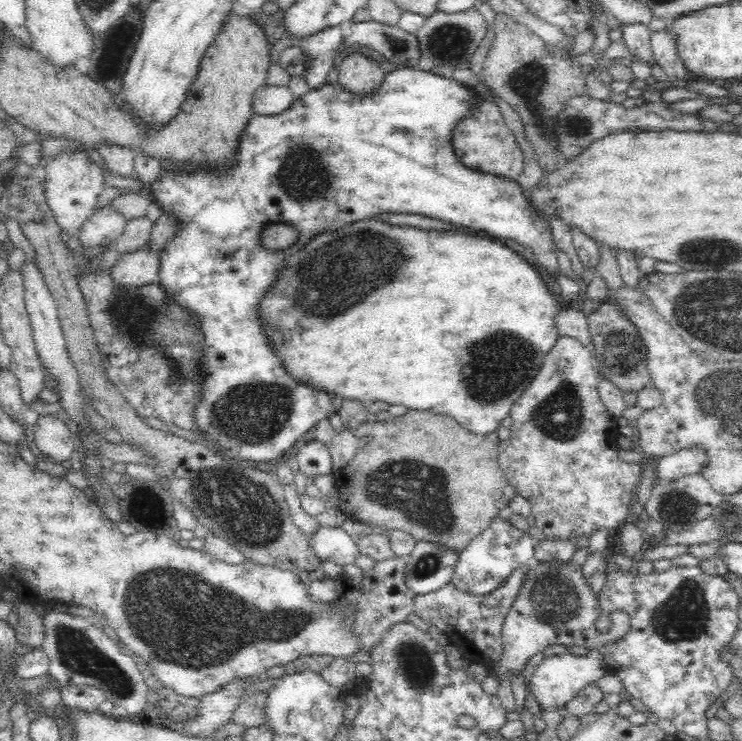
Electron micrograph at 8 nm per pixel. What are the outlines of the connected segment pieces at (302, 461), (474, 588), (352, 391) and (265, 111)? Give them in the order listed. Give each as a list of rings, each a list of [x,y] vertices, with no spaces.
[[[318,440],[306,443],[298,452],[298,464],[307,481],[318,476],[334,474],[333,459],[329,449]]]
[[[498,516],[482,534],[474,538],[458,554],[451,576],[452,586],[472,596],[492,594],[496,588],[500,588],[508,580],[508,576],[514,570],[527,567],[533,562],[534,550],[534,542],[530,535],[514,528],[509,522]]]
[[[364,219],[356,222],[351,222],[343,227],[338,227],[333,231],[324,231],[323,233],[314,235],[308,242],[305,242],[297,251],[290,253],[287,257],[283,258],[281,265],[275,272],[275,279],[273,283],[262,293],[257,305],[255,306],[255,318],[259,322],[259,330],[265,338],[265,344],[269,346],[271,353],[282,368],[285,368],[287,374],[294,383],[304,384],[304,387],[318,391],[318,393],[324,393],[328,397],[338,396],[342,398],[342,401],[354,401],[360,402],[362,406],[371,405],[373,402],[386,402],[390,406],[406,406],[408,411],[427,411],[434,415],[445,415],[454,419],[458,425],[462,426],[468,433],[480,435],[480,437],[487,437],[490,434],[496,433],[496,430],[500,428],[501,421],[510,415],[513,405],[525,394],[525,390],[531,386],[534,381],[538,370],[544,362],[546,354],[554,346],[556,339],[558,338],[555,330],[553,329],[553,316],[558,311],[558,305],[556,305],[556,299],[554,295],[550,293],[546,283],[540,273],[522,256],[515,252],[505,244],[498,244],[498,242],[492,242],[490,238],[474,238],[474,236],[466,236],[466,234],[454,233],[454,232],[436,232],[435,230],[420,230],[419,228],[408,228],[407,226],[392,226],[391,224],[384,224],[373,219]]]
[[[264,85],[254,91],[252,112],[260,115],[275,115],[286,110],[294,97],[287,86]]]

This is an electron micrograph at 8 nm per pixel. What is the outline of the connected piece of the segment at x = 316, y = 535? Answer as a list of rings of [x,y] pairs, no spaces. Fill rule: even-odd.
[[[319,526],[310,534],[308,546],[320,562],[335,562],[342,567],[354,564],[358,554],[354,538],[338,526]]]

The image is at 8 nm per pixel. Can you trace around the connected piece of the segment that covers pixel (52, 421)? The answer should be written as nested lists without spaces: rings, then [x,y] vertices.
[[[51,415],[39,416],[32,430],[34,443],[46,458],[52,458],[56,464],[70,460],[75,451],[74,440],[64,422]]]

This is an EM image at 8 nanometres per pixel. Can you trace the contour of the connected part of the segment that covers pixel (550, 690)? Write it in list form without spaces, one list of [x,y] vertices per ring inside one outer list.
[[[597,648],[590,649],[585,656],[565,652],[561,655],[546,657],[542,661],[534,675],[528,680],[531,684],[530,690],[536,697],[536,702],[540,704],[542,712],[564,713],[566,704],[578,694],[583,686],[596,683],[607,674],[601,651]]]

